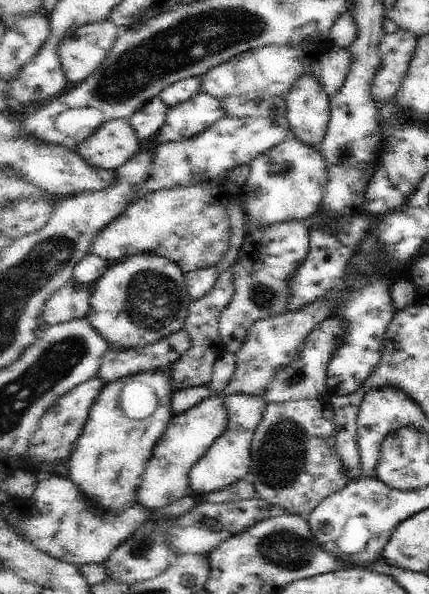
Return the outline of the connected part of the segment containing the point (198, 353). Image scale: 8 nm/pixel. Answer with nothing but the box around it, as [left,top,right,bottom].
[172,267,236,391]

